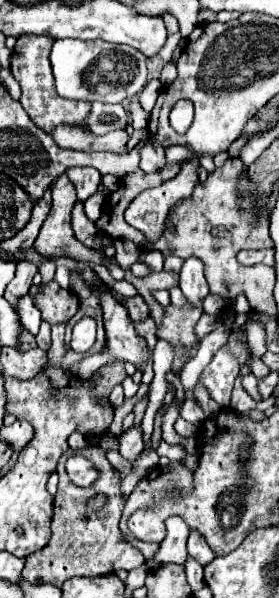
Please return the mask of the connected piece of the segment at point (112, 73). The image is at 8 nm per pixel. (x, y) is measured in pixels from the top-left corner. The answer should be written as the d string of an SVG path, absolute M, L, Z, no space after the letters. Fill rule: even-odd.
M56 39L50 53L56 89L60 97L82 101L122 103L146 85L146 57L128 45L112 45L108 41L72 41Z

